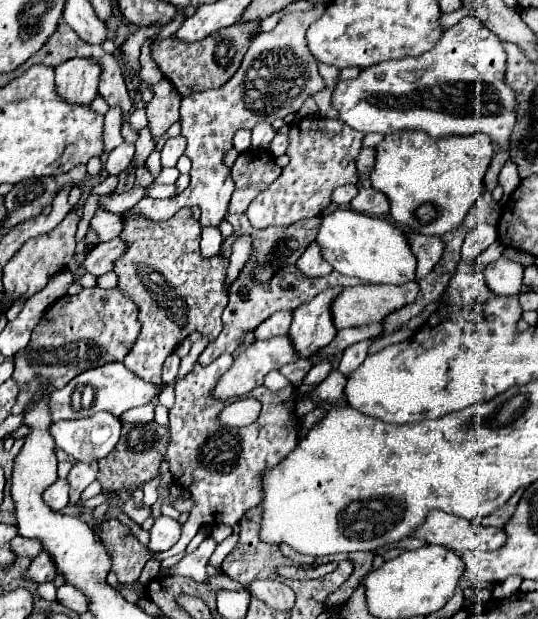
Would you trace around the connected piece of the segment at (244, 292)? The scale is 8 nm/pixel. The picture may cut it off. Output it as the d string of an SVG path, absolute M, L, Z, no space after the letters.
M244 266L244 270L240 272L238 280L232 284L232 288L230 288L230 302L228 302L228 306L226 306L226 310L222 314L224 330L198 356L198 364L204 366L204 364L210 364L212 360L216 360L222 354L234 354L242 346L244 334L256 330L256 326L260 326L260 322L264 322L266 318L270 318L274 312L280 312L280 310L292 312L300 304L308 302L310 298L314 298L316 294L320 294L322 290L326 290L330 286L356 286L356 284L360 284L358 278L348 278L348 276L342 276L338 272L332 272L332 274L324 276L324 278L310 280L310 278L304 278L296 266L290 266L290 268L280 270L280 274L276 274L270 284L260 286L260 284L256 284L250 278L250 272L252 272L252 266Z

